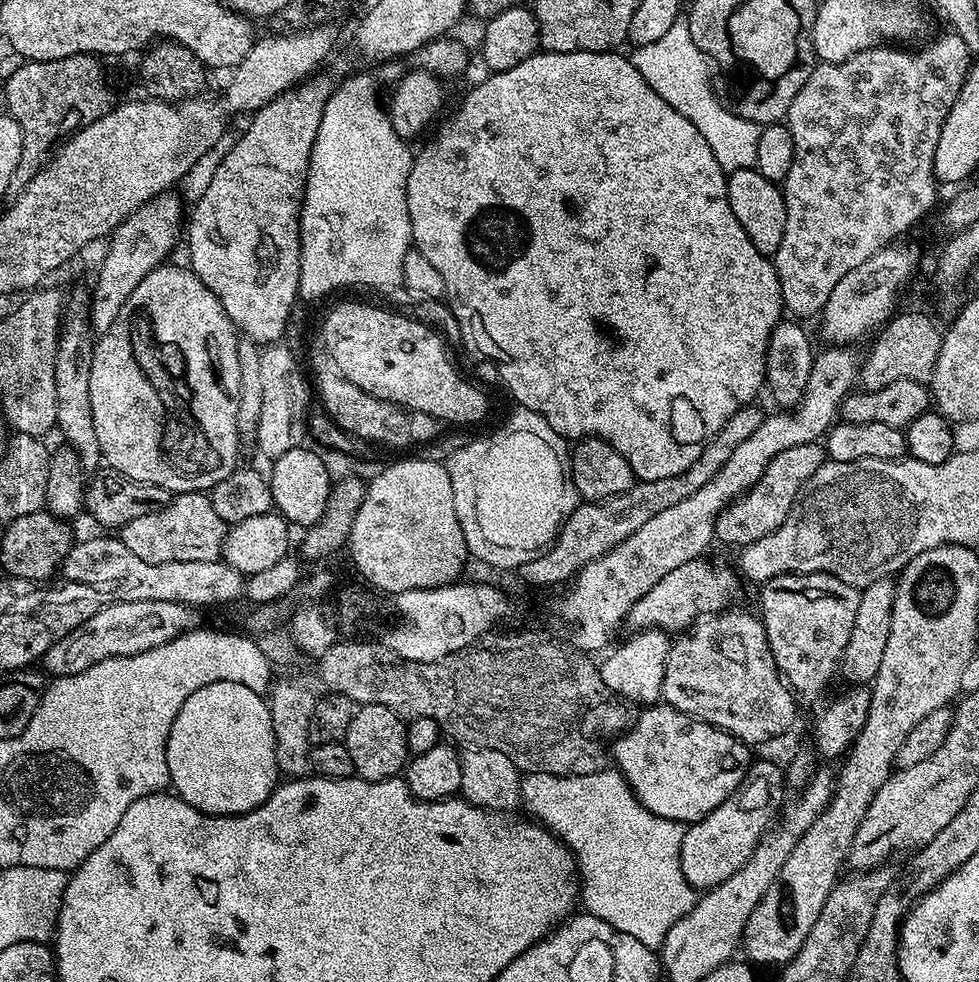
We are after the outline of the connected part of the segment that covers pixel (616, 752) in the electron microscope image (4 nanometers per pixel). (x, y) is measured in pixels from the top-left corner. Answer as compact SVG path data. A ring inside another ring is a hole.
M657 702L645 707L636 724L615 738L610 756L616 759L615 767L644 808L687 826L713 812L744 783L754 760L748 748L737 736Z

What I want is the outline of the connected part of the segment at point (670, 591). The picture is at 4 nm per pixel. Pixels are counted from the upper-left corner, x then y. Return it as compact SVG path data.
M708 558L691 560L686 562L686 566L678 566L678 570L670 570L670 574L666 574L666 578L662 578L662 582L658 582L658 586L650 590L650 594L642 594L642 598L634 602L634 606L628 611L627 627L632 627L632 630L659 630L669 634L687 632L701 618L723 612L731 605L728 603L736 596L736 580L738 581L737 573L733 569L732 572L720 564L711 564Z

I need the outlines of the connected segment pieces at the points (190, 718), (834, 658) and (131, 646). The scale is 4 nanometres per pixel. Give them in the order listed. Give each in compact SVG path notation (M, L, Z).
M219 680L194 690L194 694L182 702L182 710L178 710L174 726L170 726L166 742L166 766L175 795L194 806L194 810L205 812L208 816L241 816L261 808L282 776L275 760L269 701L261 693L250 690L250 686L238 682Z
M825 572L776 576L761 588L758 615L764 622L776 669L803 703L812 704L840 672L840 661L858 615L861 589Z
M109 602L94 614L78 630L70 630L62 642L54 642L50 650L46 650L42 668L49 677L82 674L82 670L90 670L98 662L115 656L133 656L142 650L150 650L178 638L183 632L191 632L201 627L202 620L187 603L178 602Z

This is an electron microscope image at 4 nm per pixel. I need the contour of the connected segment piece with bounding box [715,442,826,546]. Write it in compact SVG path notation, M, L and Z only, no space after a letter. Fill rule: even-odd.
M820 442L790 446L790 450L782 450L782 454L778 454L772 459L770 466L766 466L762 478L758 478L753 488L724 509L716 523L715 539L724 544L743 546L758 542L758 538L766 538L766 534L774 534L774 530L778 530L778 526L786 522L801 486L825 462L826 448Z

